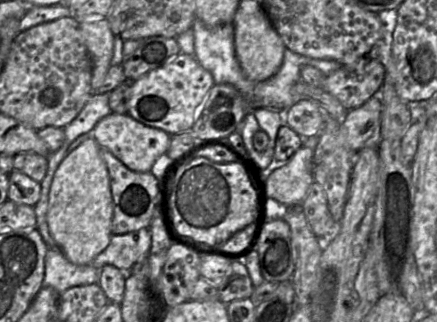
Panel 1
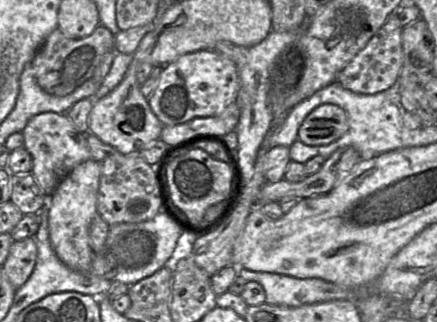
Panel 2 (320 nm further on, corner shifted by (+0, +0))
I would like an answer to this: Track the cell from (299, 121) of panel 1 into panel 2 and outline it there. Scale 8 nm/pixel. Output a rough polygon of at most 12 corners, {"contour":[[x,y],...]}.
{"contour":[[326,103],[298,129],[309,146],[329,144],[348,129],[348,115]]}

